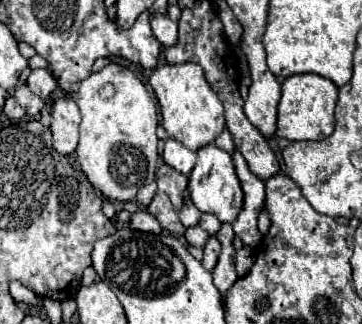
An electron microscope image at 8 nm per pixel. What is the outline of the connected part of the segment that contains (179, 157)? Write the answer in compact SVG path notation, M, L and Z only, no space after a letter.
M169 137L169 139L165 141L163 161L165 161L169 167L177 169L179 173L189 175L191 169L193 169L193 165L195 165L195 161L197 161L197 153L191 151L191 149L187 149L181 141Z

